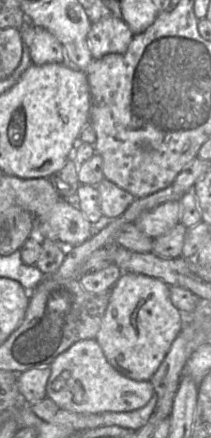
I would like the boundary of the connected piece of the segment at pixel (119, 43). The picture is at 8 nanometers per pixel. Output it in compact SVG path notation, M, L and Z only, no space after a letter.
M104 18L92 23L88 46L93 59L101 59L108 54L124 54L133 37L133 32L123 19Z

